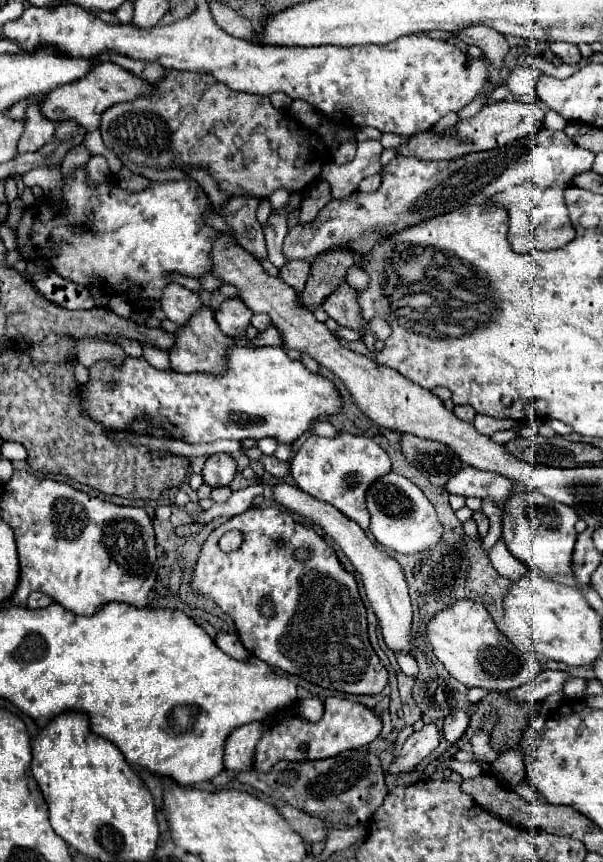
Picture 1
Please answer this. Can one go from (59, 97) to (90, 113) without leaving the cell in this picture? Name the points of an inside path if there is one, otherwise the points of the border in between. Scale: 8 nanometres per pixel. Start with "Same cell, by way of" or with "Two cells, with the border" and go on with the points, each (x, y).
Same cell, by way of (75, 106)

